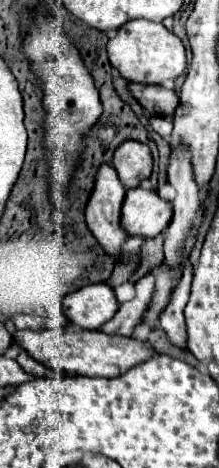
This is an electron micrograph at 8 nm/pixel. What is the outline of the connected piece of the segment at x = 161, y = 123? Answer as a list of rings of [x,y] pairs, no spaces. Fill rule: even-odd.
[[[153,117],[153,119],[151,119],[151,127],[153,127],[153,131],[157,131],[163,139],[167,139],[167,137],[171,135],[173,123],[171,123],[171,119],[165,119],[165,117]]]

